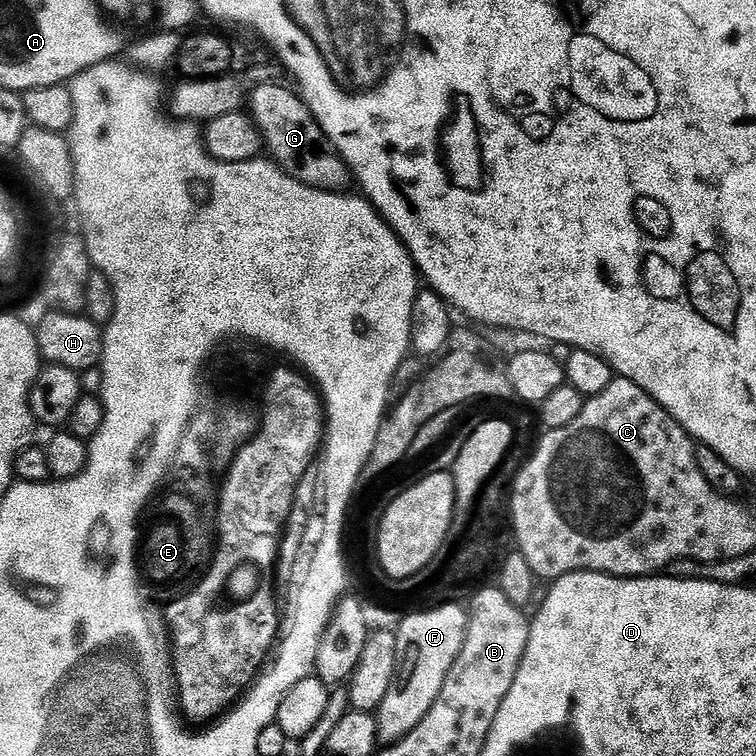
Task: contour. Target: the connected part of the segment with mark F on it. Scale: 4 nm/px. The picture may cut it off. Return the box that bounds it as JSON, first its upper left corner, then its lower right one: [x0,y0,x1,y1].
[374,602,469,745]

